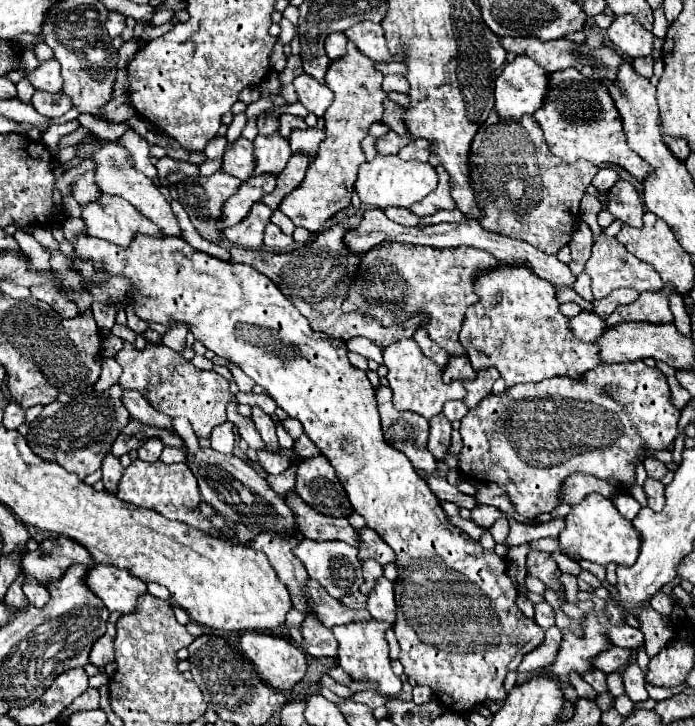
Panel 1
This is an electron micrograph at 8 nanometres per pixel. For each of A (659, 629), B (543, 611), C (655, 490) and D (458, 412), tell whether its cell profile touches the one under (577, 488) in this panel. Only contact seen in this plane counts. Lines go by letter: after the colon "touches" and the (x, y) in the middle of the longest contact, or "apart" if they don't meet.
A: apart
B: apart
C: apart
D: apart

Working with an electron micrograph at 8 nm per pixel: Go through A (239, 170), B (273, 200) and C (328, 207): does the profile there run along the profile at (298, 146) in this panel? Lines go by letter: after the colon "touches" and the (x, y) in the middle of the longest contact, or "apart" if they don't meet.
A: apart
B: touches (301, 154)
C: touches (324, 137)

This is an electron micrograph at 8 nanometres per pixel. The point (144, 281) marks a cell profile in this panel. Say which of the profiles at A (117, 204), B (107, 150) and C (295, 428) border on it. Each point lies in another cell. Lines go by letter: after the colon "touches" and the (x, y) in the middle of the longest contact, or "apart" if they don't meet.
A: touches (119, 244)
B: touches (171, 235)
C: touches (299, 421)

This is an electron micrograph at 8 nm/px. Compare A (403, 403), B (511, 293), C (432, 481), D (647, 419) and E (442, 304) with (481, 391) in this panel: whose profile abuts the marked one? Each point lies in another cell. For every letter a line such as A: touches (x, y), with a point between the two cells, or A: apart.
A: touches (465, 389)
B: touches (492, 366)
C: apart
D: touches (481, 400)
E: apart

